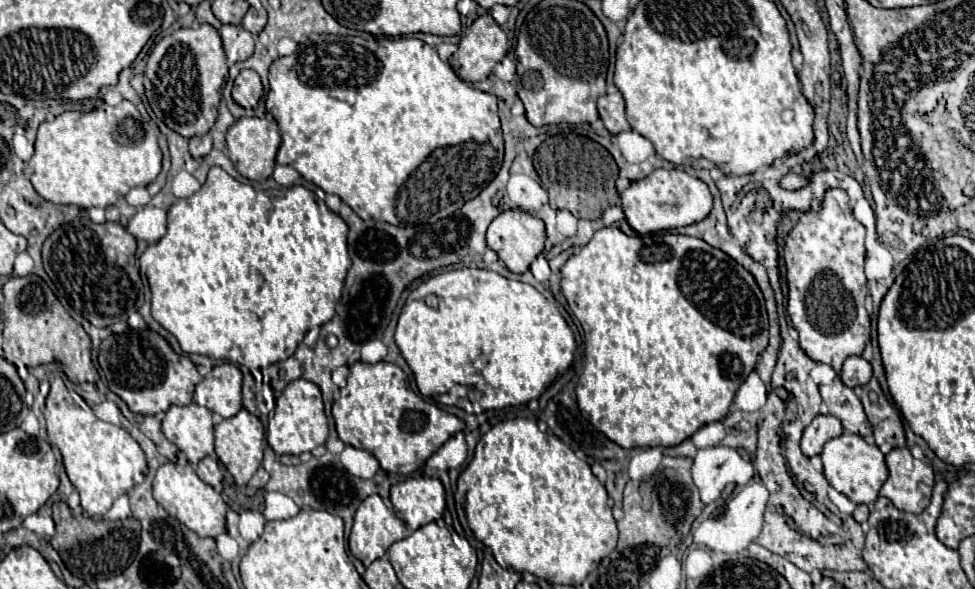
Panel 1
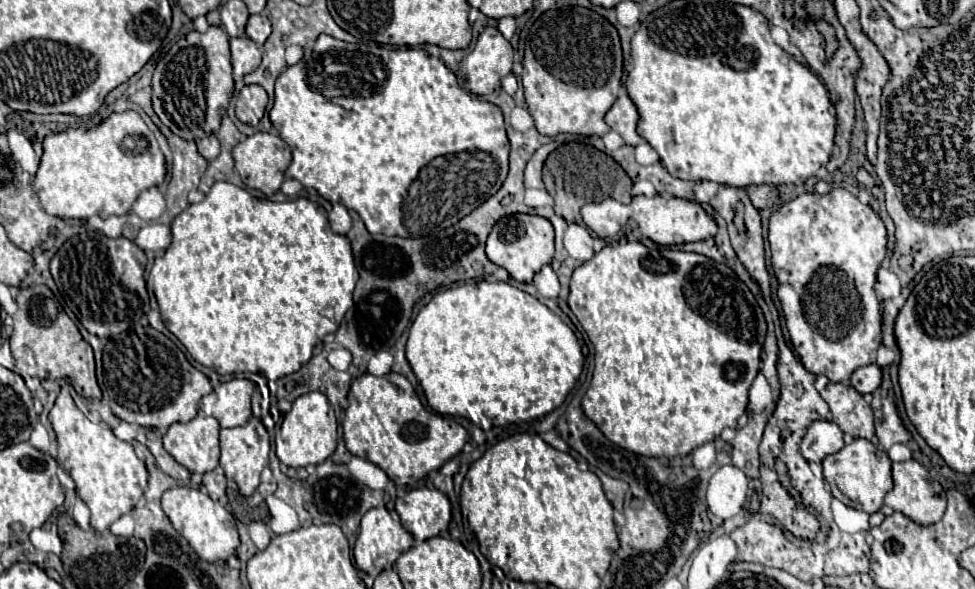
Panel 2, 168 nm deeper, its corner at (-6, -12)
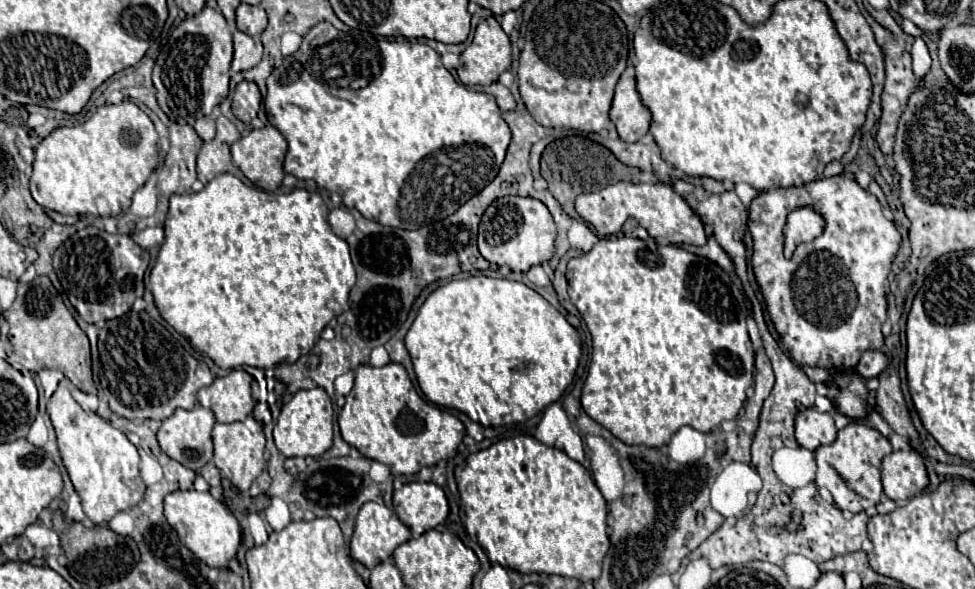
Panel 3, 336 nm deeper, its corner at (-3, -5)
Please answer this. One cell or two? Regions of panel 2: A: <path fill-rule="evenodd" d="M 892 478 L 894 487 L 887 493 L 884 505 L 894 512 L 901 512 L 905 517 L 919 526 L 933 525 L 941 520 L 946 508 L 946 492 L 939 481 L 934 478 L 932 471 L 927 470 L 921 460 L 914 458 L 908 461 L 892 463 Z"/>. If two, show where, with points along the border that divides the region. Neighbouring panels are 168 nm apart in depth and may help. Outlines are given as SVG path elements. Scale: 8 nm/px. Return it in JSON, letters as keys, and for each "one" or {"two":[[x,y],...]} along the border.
{"A":"one"}

